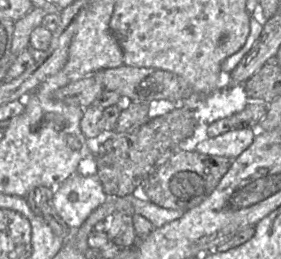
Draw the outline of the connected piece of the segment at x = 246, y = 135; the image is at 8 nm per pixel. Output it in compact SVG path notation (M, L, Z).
M234 128L216 137L200 141L195 151L234 160L252 144L256 134L257 128Z

